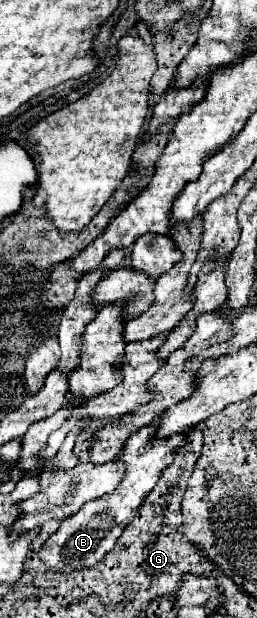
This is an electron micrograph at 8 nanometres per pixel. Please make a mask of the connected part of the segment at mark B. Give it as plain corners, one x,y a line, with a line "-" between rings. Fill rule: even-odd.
156,418
156,422
152,422
152,426
140,428
126,442
122,454
118,456
118,460
126,468
126,476
118,484
118,488
110,494
104,494
102,498
96,498
94,502
86,502
84,508
80,508
74,516
66,518
64,524
60,526
60,530
44,542
44,546
40,550
40,558
48,568
58,568
62,572
68,572
78,566
92,566
92,564
100,562
108,550
114,548
118,536
130,524
134,510
142,506
144,498
156,486
162,470
172,464
174,452
186,442
186,432
172,434
170,438
164,438
164,440
156,438
158,426
160,426
160,418

